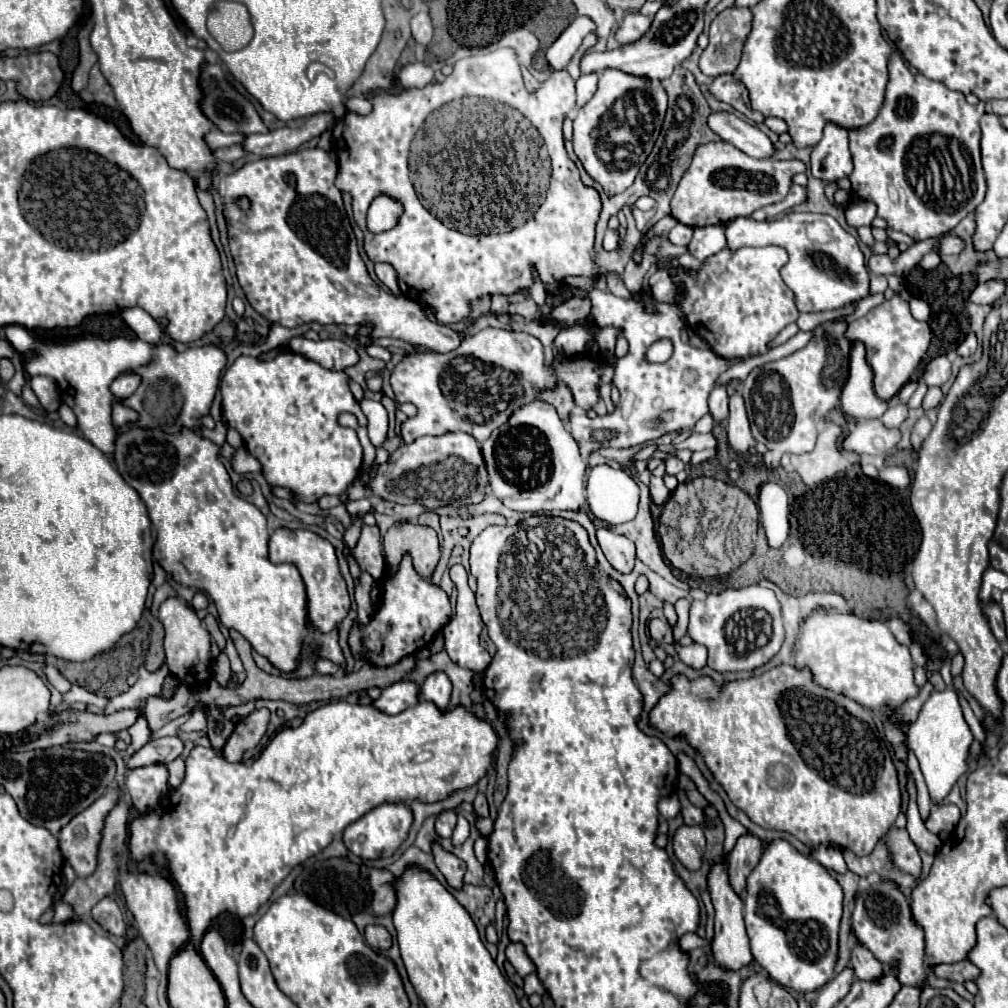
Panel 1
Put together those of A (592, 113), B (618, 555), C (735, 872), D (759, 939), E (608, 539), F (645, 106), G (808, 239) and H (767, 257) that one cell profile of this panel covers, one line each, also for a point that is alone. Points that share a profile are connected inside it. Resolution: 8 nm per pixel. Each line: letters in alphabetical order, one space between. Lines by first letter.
A F
B E
C
D
G
H

